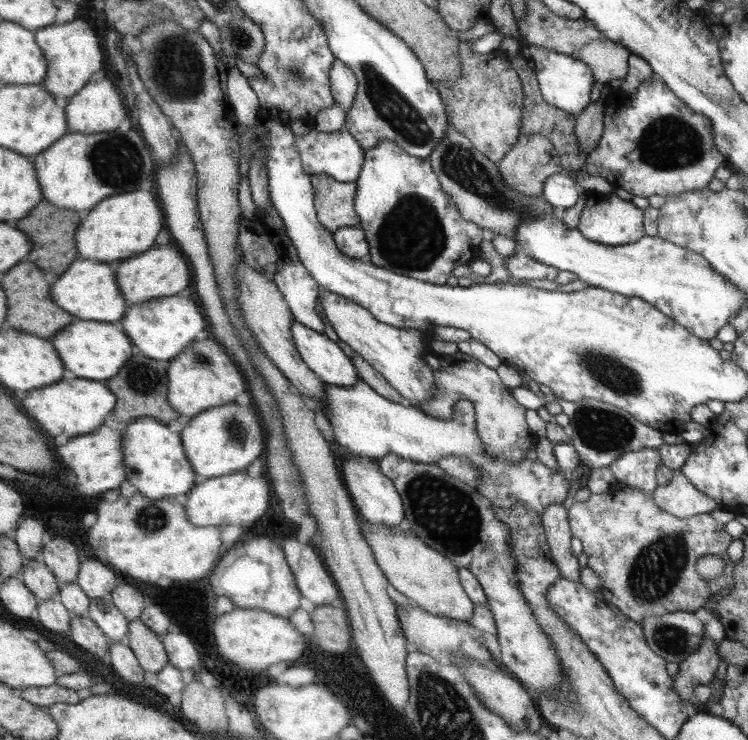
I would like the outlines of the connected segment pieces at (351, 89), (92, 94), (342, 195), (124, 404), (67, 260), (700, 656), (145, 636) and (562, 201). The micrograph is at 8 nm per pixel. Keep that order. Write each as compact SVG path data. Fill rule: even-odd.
M335 60L329 78L332 80L333 98L347 112L356 100L357 86L359 85L357 75L344 62Z
M102 76L74 94L65 110L70 133L110 132L116 130L126 119L120 94L112 86L112 82L106 78L102 80Z
M326 174L312 176L317 218L325 230L336 233L346 227L359 227L356 210L356 182L338 182Z
M134 354L134 358L130 358L130 362L126 361L126 366L122 366L122 374L106 382L106 386L110 386L109 389L117 395L118 410L113 410L113 415L120 424L125 426L137 418L150 417L168 425L171 420L179 417L168 399L169 379L166 376L166 364L168 362L150 360L144 354Z
M43 200L29 213L28 217L15 222L14 226L21 228L22 232L30 236L30 240L34 242L32 252L26 256L25 260L34 262L35 265L53 276L65 273L79 256L77 230L81 226L82 215L76 211L58 209L54 204Z
M704 635L696 653L680 663L680 674L673 677L677 686L676 691L681 698L694 702L694 687L710 685L721 660L718 655L718 645L709 636Z
M139 618L129 623L125 642L136 655L140 667L146 672L160 672L169 663L160 635Z
M554 174L550 177L544 186L542 196L552 207L562 207L564 209L572 208L578 202L580 192L584 192L582 186L574 182L571 176L562 176Z

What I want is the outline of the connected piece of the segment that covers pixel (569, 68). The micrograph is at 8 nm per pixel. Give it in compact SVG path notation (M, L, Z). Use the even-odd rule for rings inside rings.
M523 44L520 52L529 61L533 73L537 75L541 94L545 97L546 102L549 102L552 106L557 106L560 110L565 110L573 116L584 112L588 108L590 90L597 81L593 77L593 70L589 67L589 63L574 58L573 55L562 54L559 51L548 50L531 44Z

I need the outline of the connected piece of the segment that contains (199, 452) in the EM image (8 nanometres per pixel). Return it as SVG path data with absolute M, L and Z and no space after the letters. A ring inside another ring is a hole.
M228 403L205 410L190 418L181 438L186 455L194 466L194 471L202 478L225 477L232 472L244 470L264 452L264 432L260 426L258 410L242 408L237 403Z

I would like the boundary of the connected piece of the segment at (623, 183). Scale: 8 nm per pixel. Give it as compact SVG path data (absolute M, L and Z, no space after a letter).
M653 74L636 92L625 95L614 91L606 92L604 103L604 132L600 144L587 155L589 162L586 162L584 172L600 176L633 196L648 199L657 195L666 198L708 188L715 178L716 170L724 164L724 157L715 145L710 122L703 114L695 113L683 99L678 98L660 75Z

